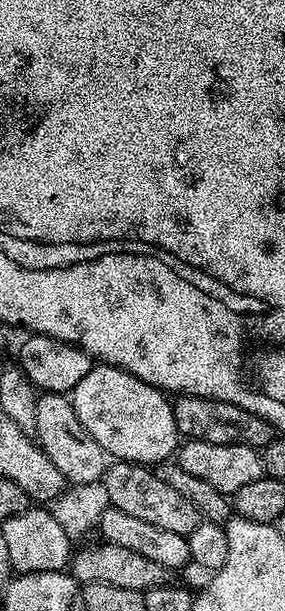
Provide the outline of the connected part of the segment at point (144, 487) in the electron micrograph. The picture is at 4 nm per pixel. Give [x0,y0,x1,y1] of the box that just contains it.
[102,461,202,536]

